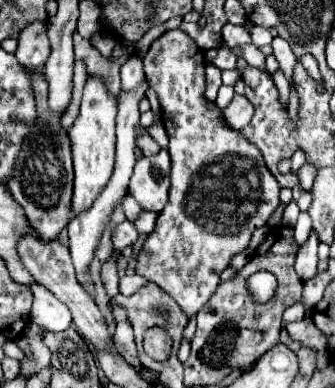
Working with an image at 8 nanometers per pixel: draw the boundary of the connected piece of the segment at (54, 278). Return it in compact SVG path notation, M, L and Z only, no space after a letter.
M26 237L26 239L20 239L18 241L18 253L26 265L26 269L32 273L32 277L36 281L40 281L40 285L44 285L46 289L50 289L72 313L72 323L76 327L78 333L82 333L82 337L86 341L90 341L90 345L94 349L114 349L114 341L108 337L108 327L104 323L104 317L102 313L98 311L94 299L80 287L78 279L76 279L76 273L74 273L74 267L72 267L72 261L70 261L70 251L68 247L60 245L58 241L38 241L38 239L32 239L32 237Z

